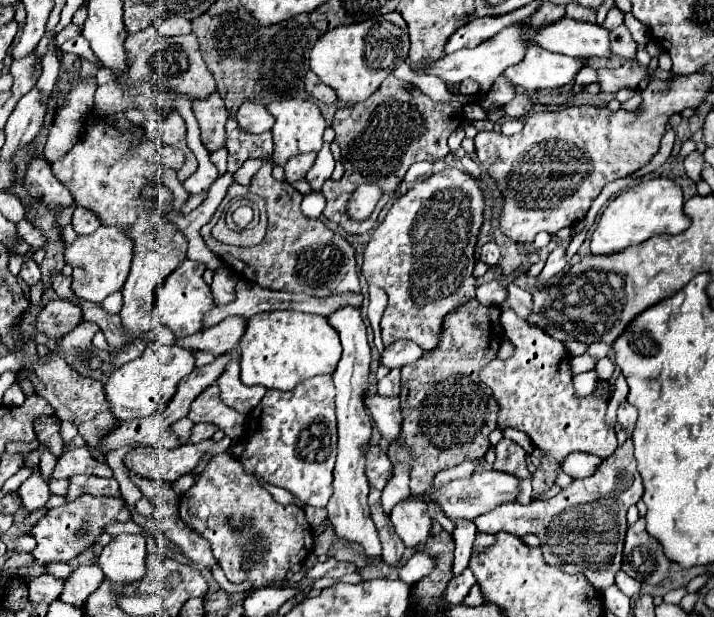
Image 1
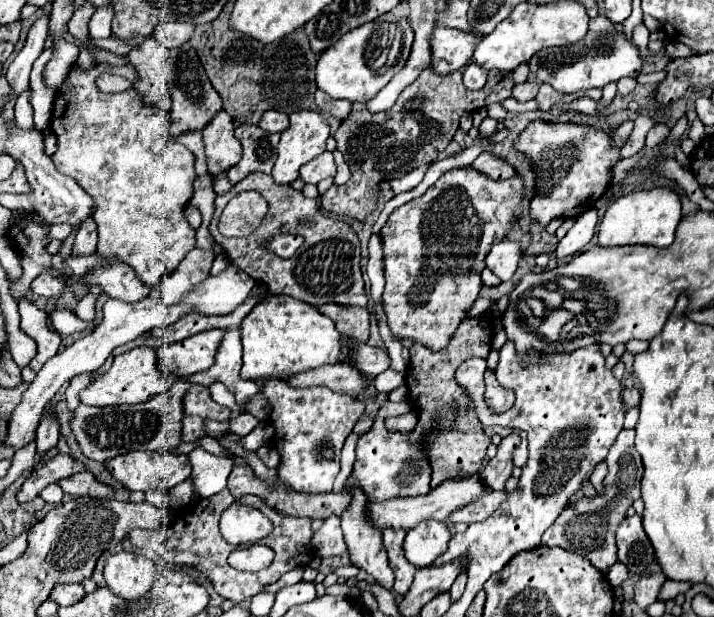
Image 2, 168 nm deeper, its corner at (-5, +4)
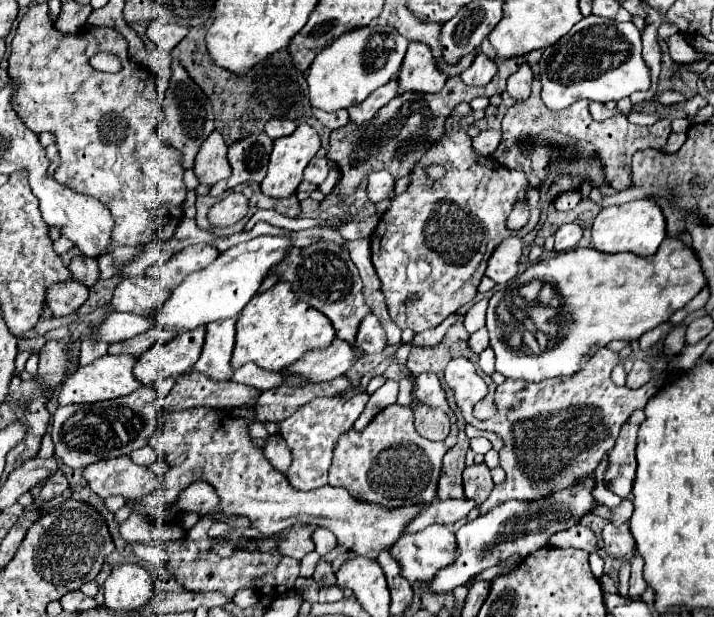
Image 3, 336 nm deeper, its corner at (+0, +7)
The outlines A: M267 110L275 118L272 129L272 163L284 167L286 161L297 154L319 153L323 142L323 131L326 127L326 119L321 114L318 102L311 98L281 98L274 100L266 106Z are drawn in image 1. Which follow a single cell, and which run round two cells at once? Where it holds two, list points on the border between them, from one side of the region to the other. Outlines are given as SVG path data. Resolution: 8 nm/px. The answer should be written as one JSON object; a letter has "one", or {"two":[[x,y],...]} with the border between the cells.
{"A":"one"}

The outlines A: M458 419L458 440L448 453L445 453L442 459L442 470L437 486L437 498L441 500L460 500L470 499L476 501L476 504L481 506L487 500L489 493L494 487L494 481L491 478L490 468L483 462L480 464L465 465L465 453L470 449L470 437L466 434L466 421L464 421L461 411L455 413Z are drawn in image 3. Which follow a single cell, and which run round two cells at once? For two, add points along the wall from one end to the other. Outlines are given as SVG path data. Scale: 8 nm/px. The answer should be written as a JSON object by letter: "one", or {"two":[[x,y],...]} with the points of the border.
{"A":{"two":[[466,467],[461,473],[465,498]]}}

